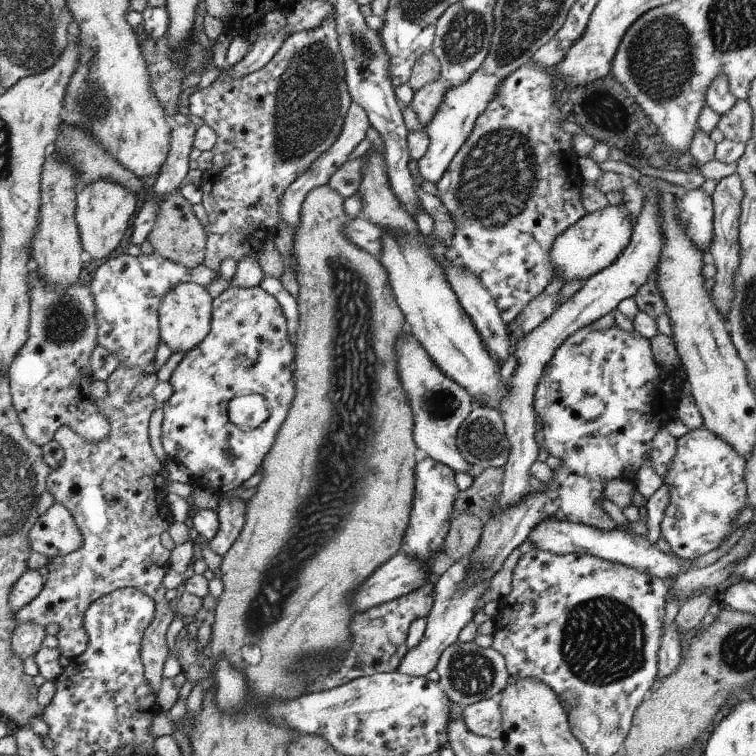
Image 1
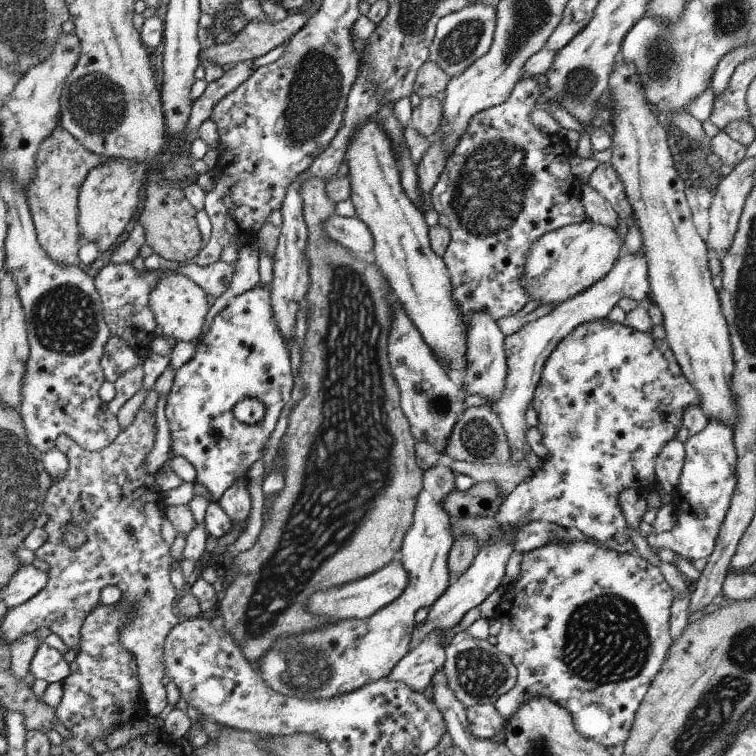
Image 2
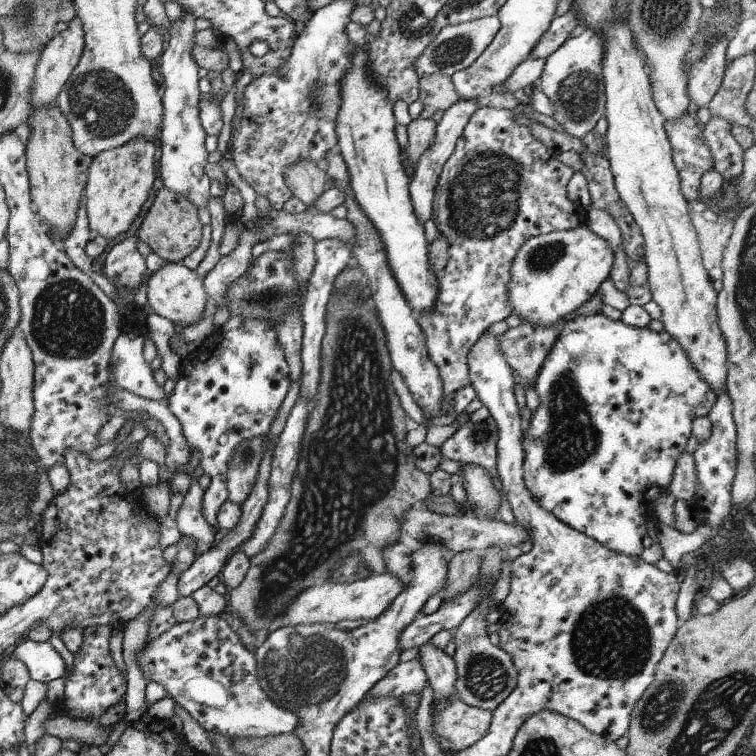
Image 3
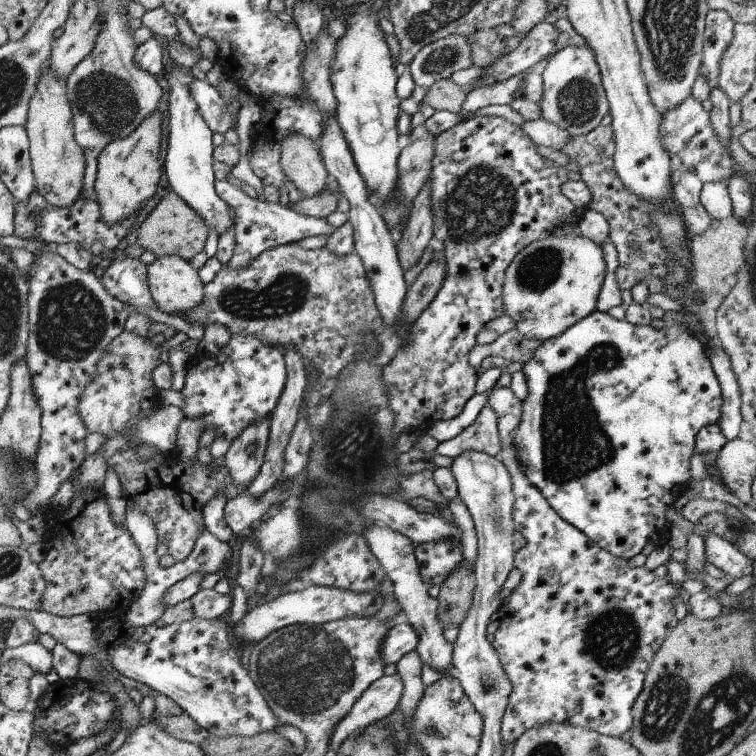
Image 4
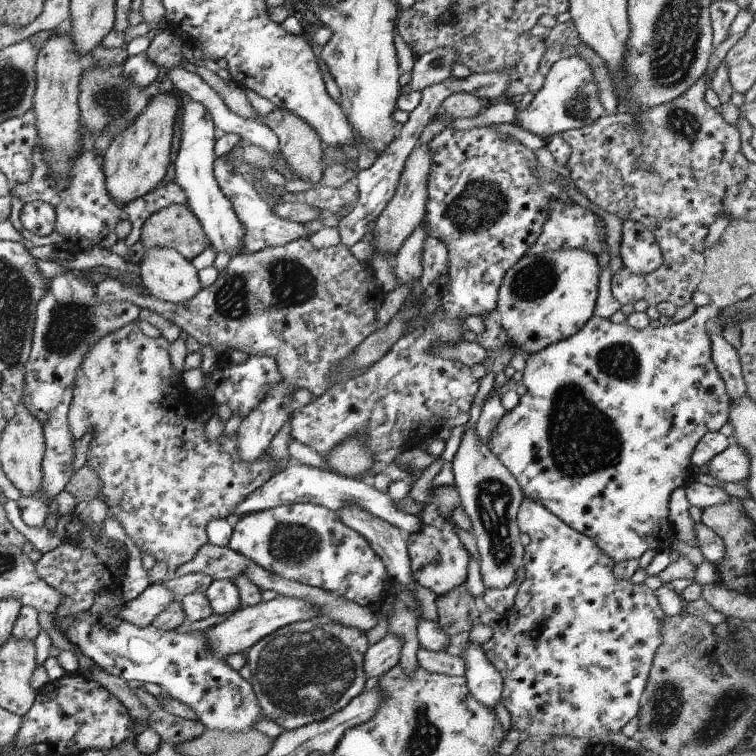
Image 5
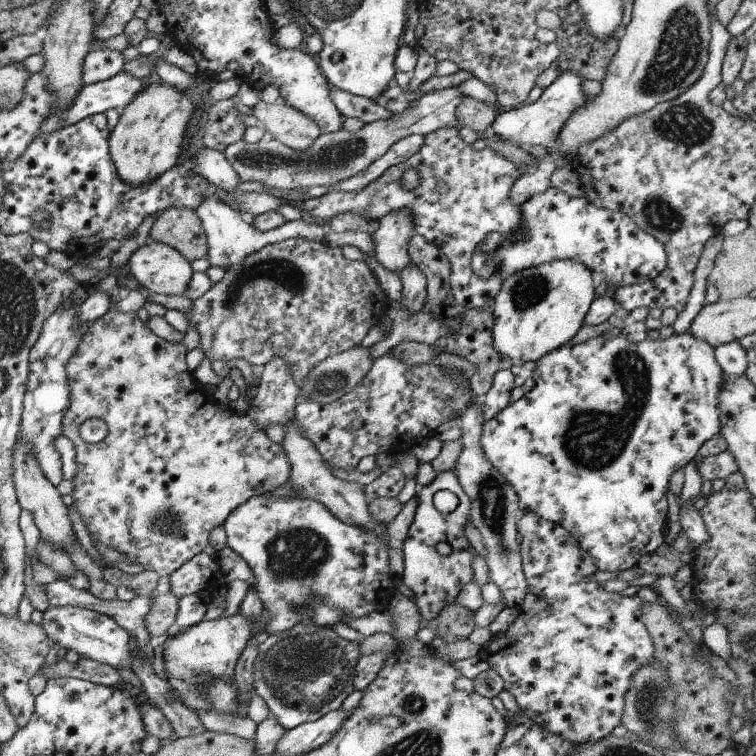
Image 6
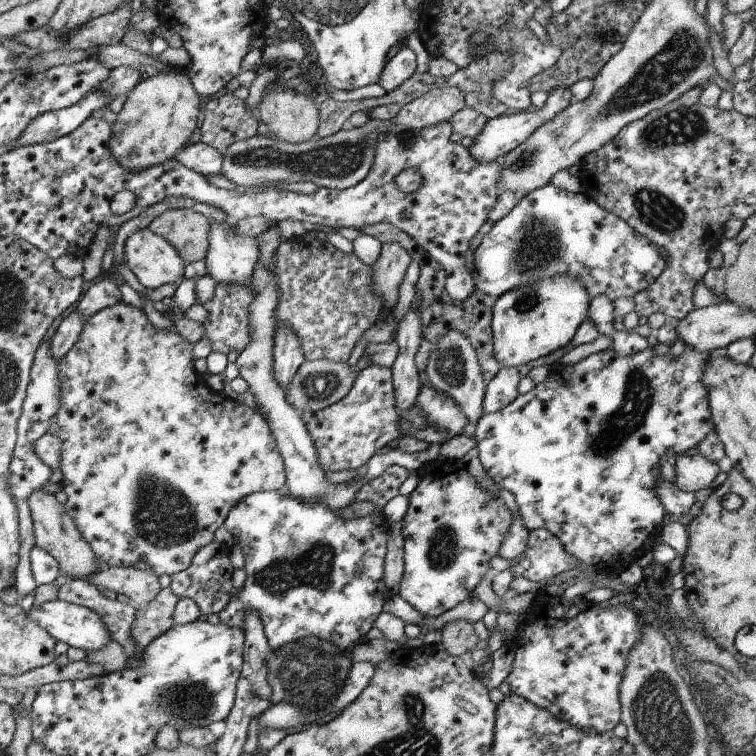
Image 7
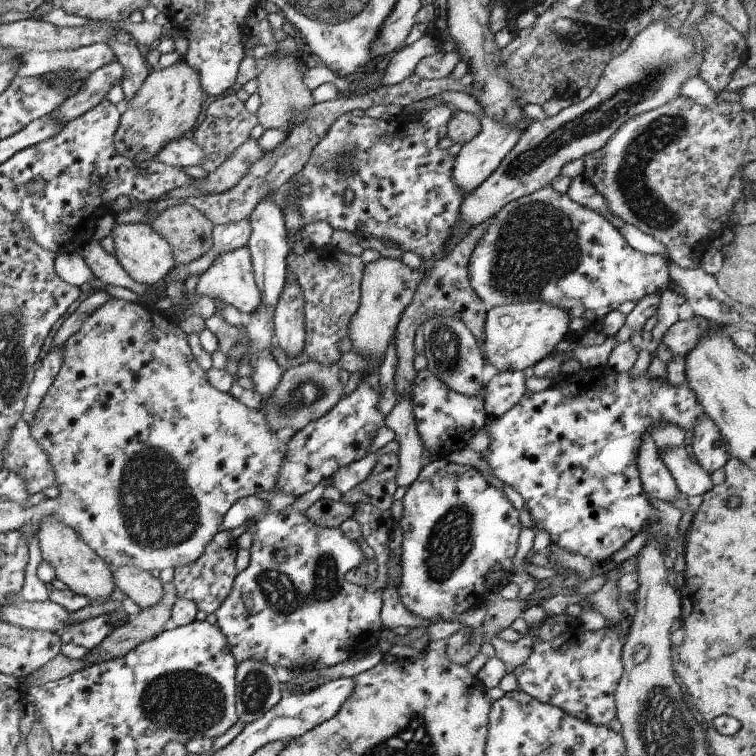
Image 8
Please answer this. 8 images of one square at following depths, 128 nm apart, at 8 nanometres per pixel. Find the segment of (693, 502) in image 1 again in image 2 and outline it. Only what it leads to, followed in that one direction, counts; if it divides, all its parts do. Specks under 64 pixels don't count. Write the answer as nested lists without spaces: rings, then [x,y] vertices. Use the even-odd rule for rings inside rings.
[[[709,418],[702,432],[689,436],[684,443],[684,450],[684,468],[673,495],[676,524],[672,530],[647,536],[647,541],[656,555],[659,549],[670,548],[676,556],[693,562],[712,554],[722,523],[728,514],[732,494],[736,490],[737,452],[732,426],[718,422],[718,418]]]

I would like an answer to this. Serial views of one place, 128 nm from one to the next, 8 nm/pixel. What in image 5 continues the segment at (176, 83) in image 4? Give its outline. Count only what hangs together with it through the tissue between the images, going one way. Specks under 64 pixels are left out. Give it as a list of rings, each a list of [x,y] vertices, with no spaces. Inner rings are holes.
[[[185,101],[181,105],[179,112],[182,116],[182,136],[180,136],[180,149],[176,153],[174,160],[174,182],[184,190],[186,194],[186,205],[198,218],[203,231],[210,244],[220,252],[228,252],[234,255],[244,249],[244,238],[246,230],[242,226],[232,203],[220,190],[216,177],[214,176],[214,162],[216,154],[214,144],[219,136],[212,120],[212,114],[208,108],[200,102]]]

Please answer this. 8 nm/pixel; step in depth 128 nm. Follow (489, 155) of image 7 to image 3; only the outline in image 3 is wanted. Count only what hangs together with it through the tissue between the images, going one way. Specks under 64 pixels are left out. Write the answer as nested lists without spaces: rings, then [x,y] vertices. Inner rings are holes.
[[[592,28],[582,29],[577,37],[569,39],[545,60],[540,77],[540,88],[554,107],[554,120],[568,134],[582,139],[593,130],[596,122],[605,116],[607,103],[602,68],[604,34]]]

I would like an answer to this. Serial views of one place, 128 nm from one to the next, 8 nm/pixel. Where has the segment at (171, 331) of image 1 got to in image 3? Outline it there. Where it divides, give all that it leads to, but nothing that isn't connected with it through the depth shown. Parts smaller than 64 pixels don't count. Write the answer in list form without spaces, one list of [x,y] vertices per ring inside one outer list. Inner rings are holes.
[[[166,262],[166,264],[157,271],[151,272],[148,278],[146,288],[148,304],[150,311],[164,318],[168,318],[173,324],[182,324],[190,326],[202,317],[202,312],[208,301],[208,294],[204,290],[202,279],[195,271],[184,266],[182,262]]]

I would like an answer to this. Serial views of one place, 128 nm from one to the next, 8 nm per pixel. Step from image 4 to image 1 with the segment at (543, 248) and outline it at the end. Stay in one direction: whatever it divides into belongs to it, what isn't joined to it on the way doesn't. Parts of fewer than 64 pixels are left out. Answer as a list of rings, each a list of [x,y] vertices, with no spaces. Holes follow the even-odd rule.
[[[624,204],[611,206],[594,213],[586,214],[579,222],[570,226],[559,238],[556,238],[549,257],[555,267],[555,276],[565,279],[588,280],[594,274],[611,266],[631,242],[634,224],[630,212]]]

